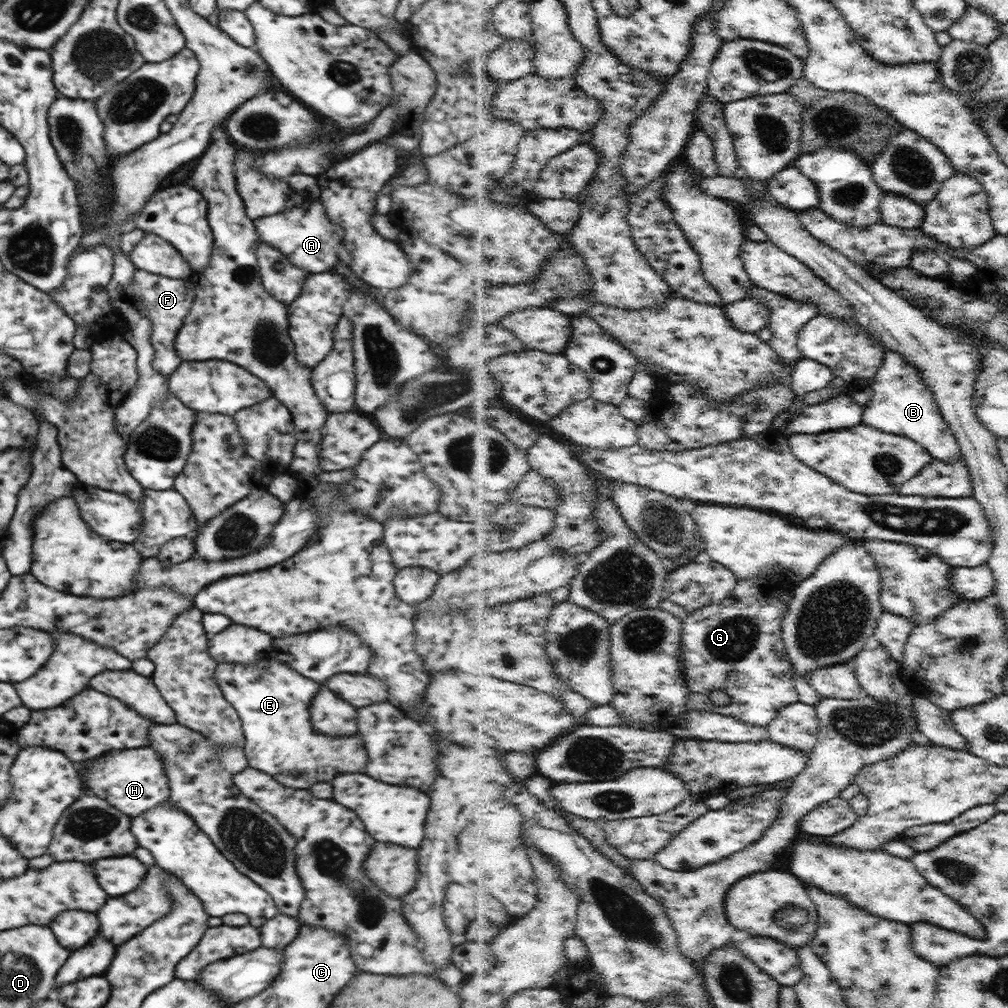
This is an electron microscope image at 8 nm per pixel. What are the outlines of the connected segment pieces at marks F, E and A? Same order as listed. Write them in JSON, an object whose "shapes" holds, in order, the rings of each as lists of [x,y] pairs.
{"shapes":[[[[139,269],[133,274],[132,289],[138,301],[146,307],[147,317],[152,325],[151,343],[155,350],[152,368],[166,377],[172,375],[183,362],[176,352],[175,338],[195,300],[192,294],[194,286],[190,285],[190,281],[152,274]]],[[[262,658],[249,663],[218,662],[214,673],[224,698],[237,711],[244,734],[243,751],[249,766],[268,774],[284,786],[290,788],[310,788],[314,782],[330,782],[336,774],[342,772],[362,772],[368,762],[364,744],[358,736],[326,737],[310,725],[310,706],[322,684],[302,676],[290,666],[274,658]]],[[[304,202],[302,206],[296,206],[286,214],[273,214],[253,221],[259,243],[280,250],[294,263],[308,273],[324,273],[334,270],[340,263],[338,252],[344,245],[344,230],[336,222],[332,222],[327,216],[324,205],[321,202]]]]}

